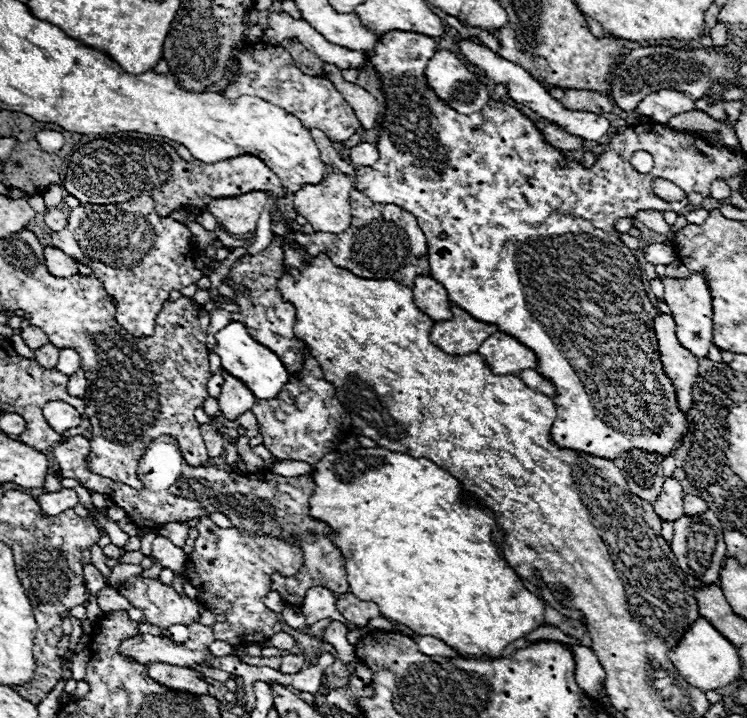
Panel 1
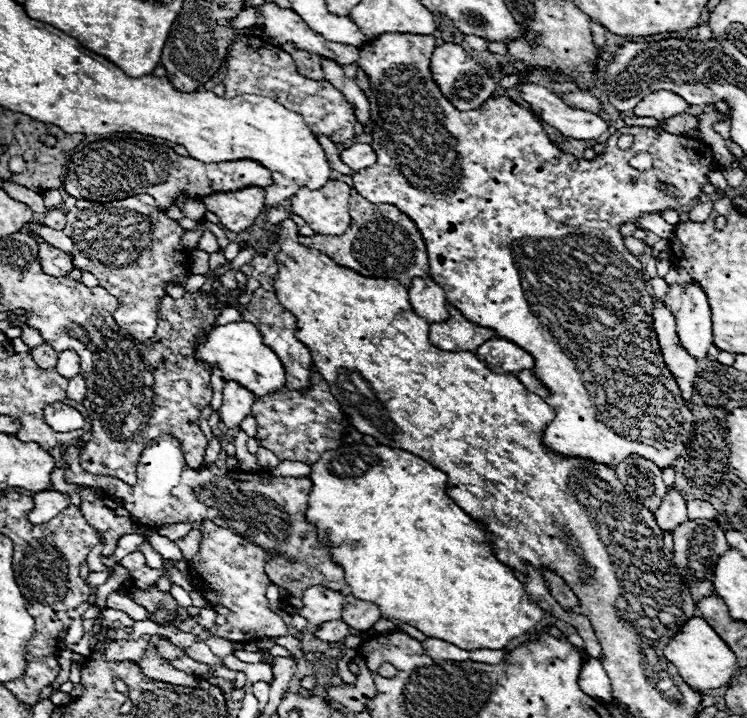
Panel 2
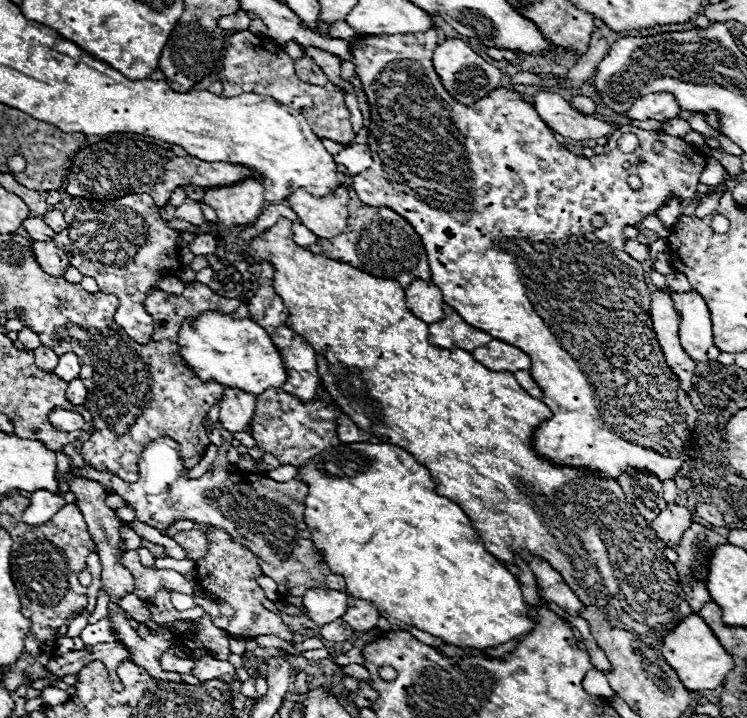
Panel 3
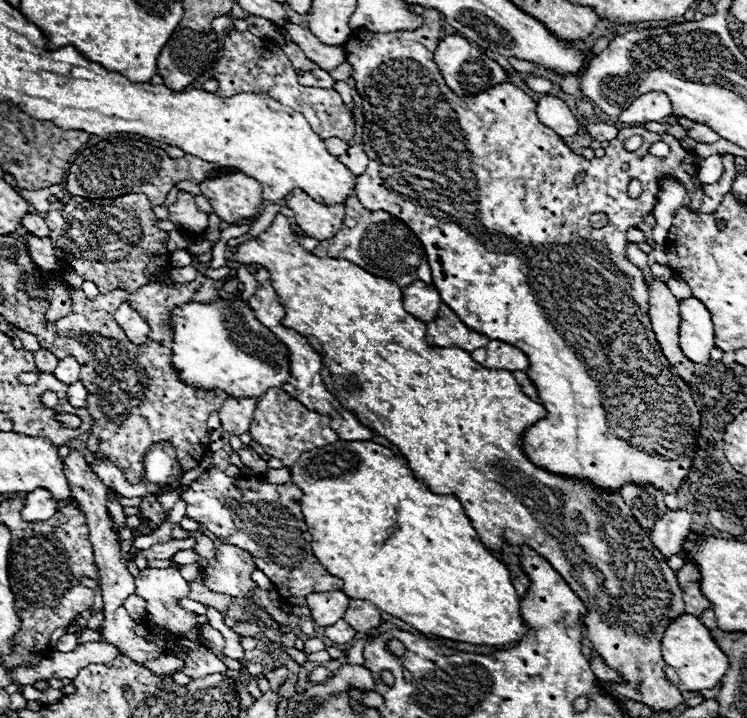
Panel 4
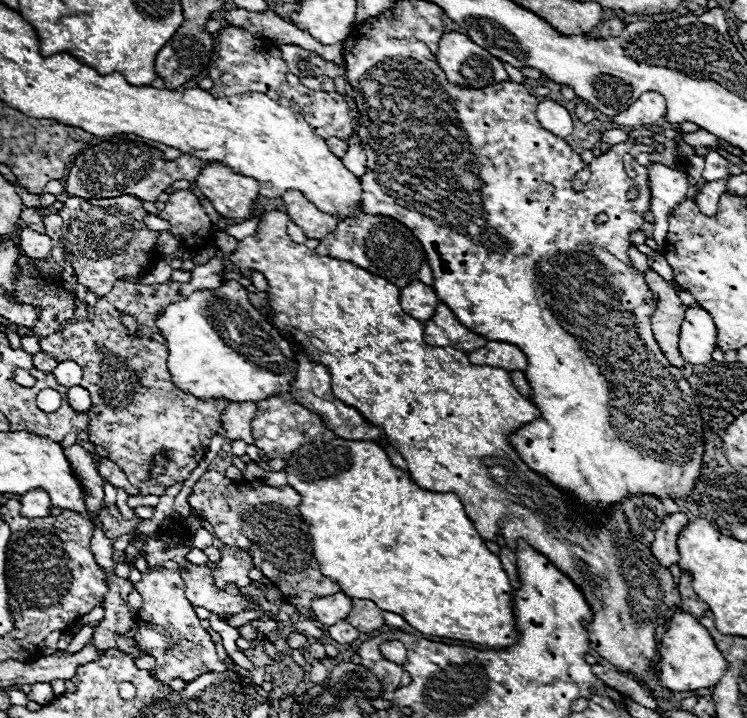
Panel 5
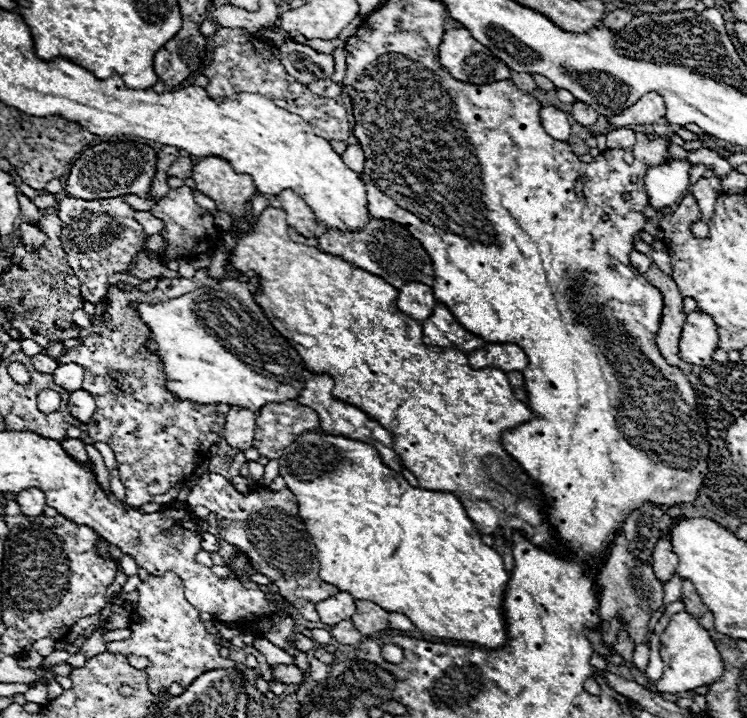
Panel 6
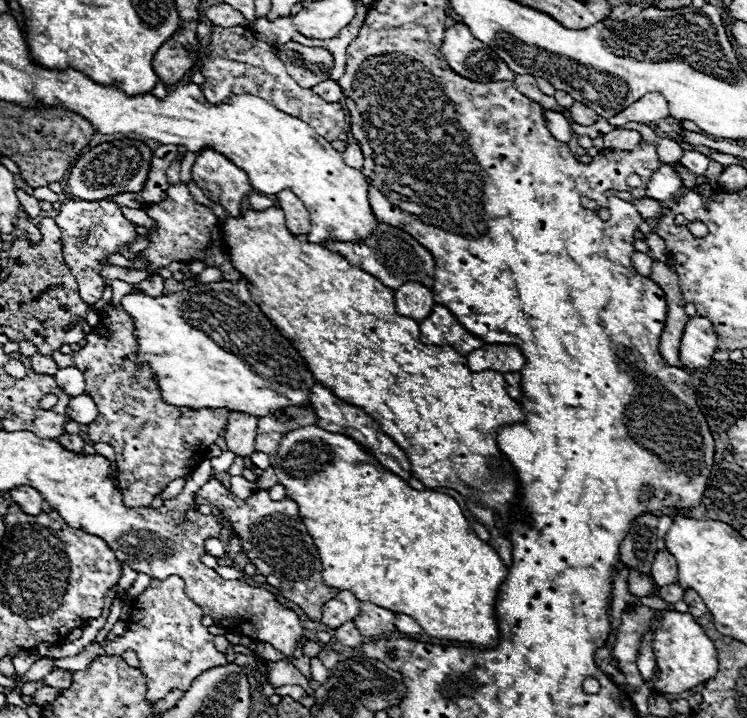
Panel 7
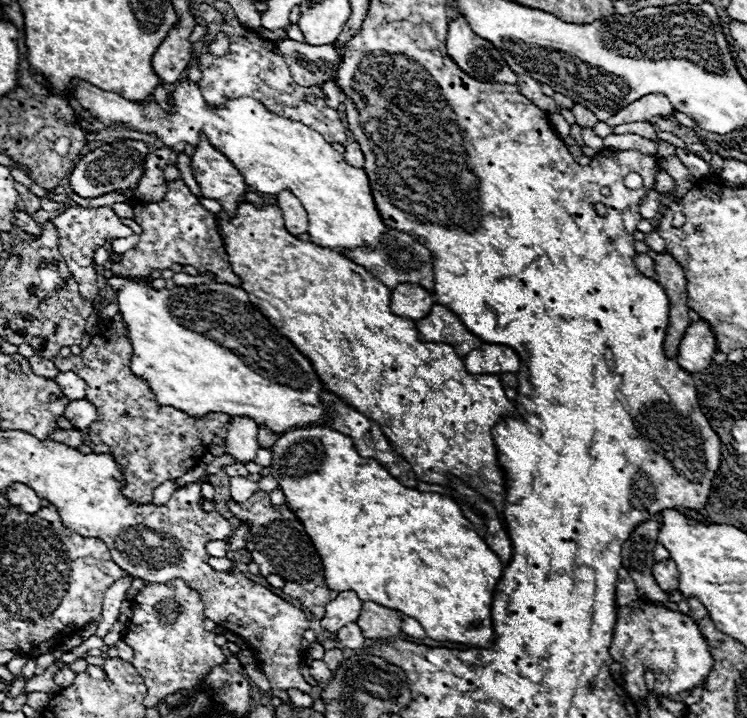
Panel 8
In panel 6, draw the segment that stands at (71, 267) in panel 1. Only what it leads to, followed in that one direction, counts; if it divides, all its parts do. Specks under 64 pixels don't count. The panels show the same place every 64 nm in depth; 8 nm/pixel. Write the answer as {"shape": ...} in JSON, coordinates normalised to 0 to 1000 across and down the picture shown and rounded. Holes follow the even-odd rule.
{"shape":[[[29,309],[29,312],[24,315],[24,320],[27,320],[27,329],[29,329],[29,334],[32,334],[35,348],[51,348],[51,345],[62,337],[59,323],[54,323],[51,315],[46,315],[46,312]]]}

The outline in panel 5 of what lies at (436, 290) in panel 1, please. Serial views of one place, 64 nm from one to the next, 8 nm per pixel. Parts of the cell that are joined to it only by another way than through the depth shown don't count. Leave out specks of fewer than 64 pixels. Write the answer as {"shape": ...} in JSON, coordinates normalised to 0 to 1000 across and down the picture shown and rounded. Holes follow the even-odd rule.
{"shape":[[[546,396],[535,407],[535,429],[546,435],[552,443],[570,448],[581,440],[584,423],[589,423],[578,398],[570,396]]]}

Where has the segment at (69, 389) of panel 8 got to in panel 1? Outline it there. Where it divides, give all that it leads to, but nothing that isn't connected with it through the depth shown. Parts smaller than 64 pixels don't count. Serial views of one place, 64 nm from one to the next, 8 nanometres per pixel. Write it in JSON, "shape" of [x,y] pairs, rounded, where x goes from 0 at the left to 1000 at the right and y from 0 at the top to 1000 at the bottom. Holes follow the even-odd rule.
{"shape":[[[86,485],[80,487],[80,499],[78,499],[78,518],[86,518],[86,524],[96,524],[96,518],[102,518],[107,513],[107,496],[102,487],[96,485]]]}

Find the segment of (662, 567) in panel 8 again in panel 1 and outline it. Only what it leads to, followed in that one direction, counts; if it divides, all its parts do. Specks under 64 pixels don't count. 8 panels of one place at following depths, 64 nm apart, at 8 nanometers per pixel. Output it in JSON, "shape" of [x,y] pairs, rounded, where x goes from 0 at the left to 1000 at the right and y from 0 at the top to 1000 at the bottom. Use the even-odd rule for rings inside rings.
{"shape":[[[905,666],[889,669],[889,682],[881,691],[881,699],[876,702],[878,716],[889,727],[902,727],[910,719],[916,719],[916,699],[913,699],[913,680]]]}

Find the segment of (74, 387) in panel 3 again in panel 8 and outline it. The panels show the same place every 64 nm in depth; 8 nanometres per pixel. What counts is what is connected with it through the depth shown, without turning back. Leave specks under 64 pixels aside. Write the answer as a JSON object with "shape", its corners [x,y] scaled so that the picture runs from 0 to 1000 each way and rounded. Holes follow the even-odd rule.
{"shape":[[[99,557],[99,560],[91,560],[86,579],[94,585],[94,591],[102,599],[115,599],[118,591],[129,585],[129,568],[118,557]]]}

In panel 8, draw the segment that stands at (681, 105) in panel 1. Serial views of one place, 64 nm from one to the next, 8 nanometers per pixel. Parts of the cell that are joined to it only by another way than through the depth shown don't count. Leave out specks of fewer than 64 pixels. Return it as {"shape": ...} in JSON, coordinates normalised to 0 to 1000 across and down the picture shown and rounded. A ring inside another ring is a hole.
{"shape":[[[867,131],[857,139],[849,139],[830,156],[825,156],[825,162],[814,164],[811,173],[830,175],[830,173],[843,173],[843,170],[867,170],[873,162],[894,162],[900,156],[902,150],[889,131]]]}

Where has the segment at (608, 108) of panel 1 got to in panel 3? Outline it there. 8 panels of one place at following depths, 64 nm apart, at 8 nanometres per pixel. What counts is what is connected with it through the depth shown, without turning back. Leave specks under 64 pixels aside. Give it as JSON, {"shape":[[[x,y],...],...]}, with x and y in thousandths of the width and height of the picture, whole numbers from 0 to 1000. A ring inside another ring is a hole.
{"shape":[[[768,134],[766,136],[766,148],[771,153],[776,153],[776,156],[798,156],[798,145],[784,134]]]}

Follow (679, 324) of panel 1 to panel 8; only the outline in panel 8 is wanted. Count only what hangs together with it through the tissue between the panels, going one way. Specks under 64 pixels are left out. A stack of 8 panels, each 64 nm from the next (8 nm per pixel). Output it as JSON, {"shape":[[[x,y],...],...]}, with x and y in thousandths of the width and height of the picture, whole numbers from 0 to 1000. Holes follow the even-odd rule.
{"shape":[[[937,446],[921,454],[916,474],[910,476],[905,504],[921,518],[937,518],[948,513],[953,496],[959,493],[959,471],[948,454],[948,448]]]}

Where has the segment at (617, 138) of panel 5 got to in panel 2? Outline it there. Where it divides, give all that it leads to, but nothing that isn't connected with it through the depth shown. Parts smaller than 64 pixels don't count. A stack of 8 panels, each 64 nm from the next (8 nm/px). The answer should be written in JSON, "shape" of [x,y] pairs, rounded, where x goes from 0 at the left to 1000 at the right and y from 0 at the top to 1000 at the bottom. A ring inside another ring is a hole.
{"shape":[[[701,111],[696,120],[696,131],[712,148],[715,159],[726,170],[742,175],[752,189],[768,195],[798,195],[814,181],[814,170],[806,167],[801,159],[763,150],[742,128],[710,117],[707,111]]]}

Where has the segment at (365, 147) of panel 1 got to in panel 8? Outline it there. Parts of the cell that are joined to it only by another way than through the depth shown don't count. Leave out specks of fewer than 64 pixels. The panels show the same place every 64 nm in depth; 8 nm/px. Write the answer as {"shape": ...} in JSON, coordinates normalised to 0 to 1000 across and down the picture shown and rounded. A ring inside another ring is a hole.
{"shape":[[[477,198],[466,201],[463,212],[461,212],[461,223],[474,234],[487,234],[487,214],[482,209],[482,201],[477,201]]]}

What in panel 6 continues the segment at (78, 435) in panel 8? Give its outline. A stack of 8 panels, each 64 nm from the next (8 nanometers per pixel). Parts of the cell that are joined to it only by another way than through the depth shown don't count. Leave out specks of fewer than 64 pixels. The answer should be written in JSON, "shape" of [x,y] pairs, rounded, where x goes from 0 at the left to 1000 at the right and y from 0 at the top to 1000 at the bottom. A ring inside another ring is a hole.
{"shape":[[[86,610],[86,613],[80,613],[80,618],[83,618],[83,624],[86,624],[99,641],[104,641],[104,643],[110,643],[110,646],[118,646],[118,643],[120,643],[120,638],[118,638],[118,632],[115,632],[115,627],[112,627],[112,616],[110,616],[107,610]]]}

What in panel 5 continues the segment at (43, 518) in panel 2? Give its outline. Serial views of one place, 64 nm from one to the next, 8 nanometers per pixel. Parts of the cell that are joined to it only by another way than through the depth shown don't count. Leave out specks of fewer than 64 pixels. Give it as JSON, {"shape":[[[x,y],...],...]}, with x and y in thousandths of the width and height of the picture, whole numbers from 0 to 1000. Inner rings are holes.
{"shape":[[[54,680],[29,688],[27,702],[29,702],[29,716],[35,721],[59,721],[59,719],[64,719],[64,710],[70,705],[64,685],[59,685]]]}

